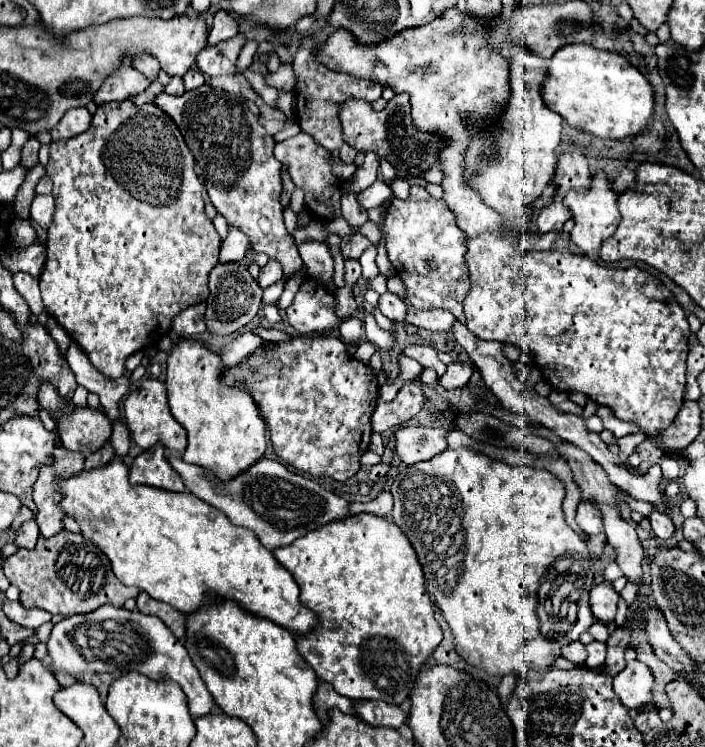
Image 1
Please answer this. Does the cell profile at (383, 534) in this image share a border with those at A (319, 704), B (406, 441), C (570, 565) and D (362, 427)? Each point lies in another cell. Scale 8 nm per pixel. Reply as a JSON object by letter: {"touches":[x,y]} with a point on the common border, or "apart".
{"A":{"touches":[337,691]},"B":"apart","C":{"touches":[417,560]},"D":"apart"}

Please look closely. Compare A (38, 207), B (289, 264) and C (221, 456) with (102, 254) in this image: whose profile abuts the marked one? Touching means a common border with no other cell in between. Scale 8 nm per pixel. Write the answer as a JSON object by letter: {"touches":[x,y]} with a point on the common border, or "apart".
{"A":{"touches":[54,210]},"B":{"touches":[183,140]},"C":{"touches":[160,338]}}

